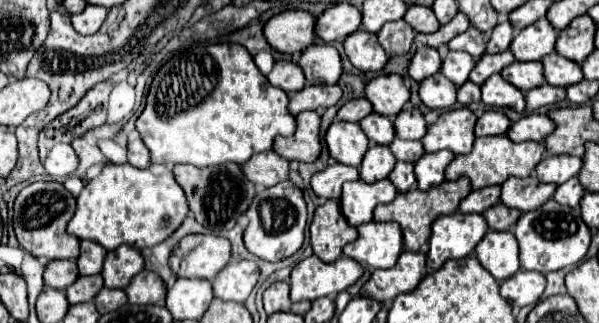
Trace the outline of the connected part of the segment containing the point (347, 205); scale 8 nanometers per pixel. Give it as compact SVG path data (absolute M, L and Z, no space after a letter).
M363 180L345 182L341 194L341 210L351 226L365 224L373 220L373 210L377 204L387 204L397 196L397 188L389 180L367 184Z

